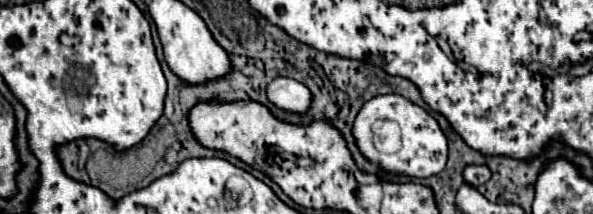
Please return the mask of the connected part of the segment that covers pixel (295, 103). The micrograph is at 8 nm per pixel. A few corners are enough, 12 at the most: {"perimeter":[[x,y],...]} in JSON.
{"perimeter":[[275,78],[267,88],[273,104],[305,112],[311,92],[297,80]]}

